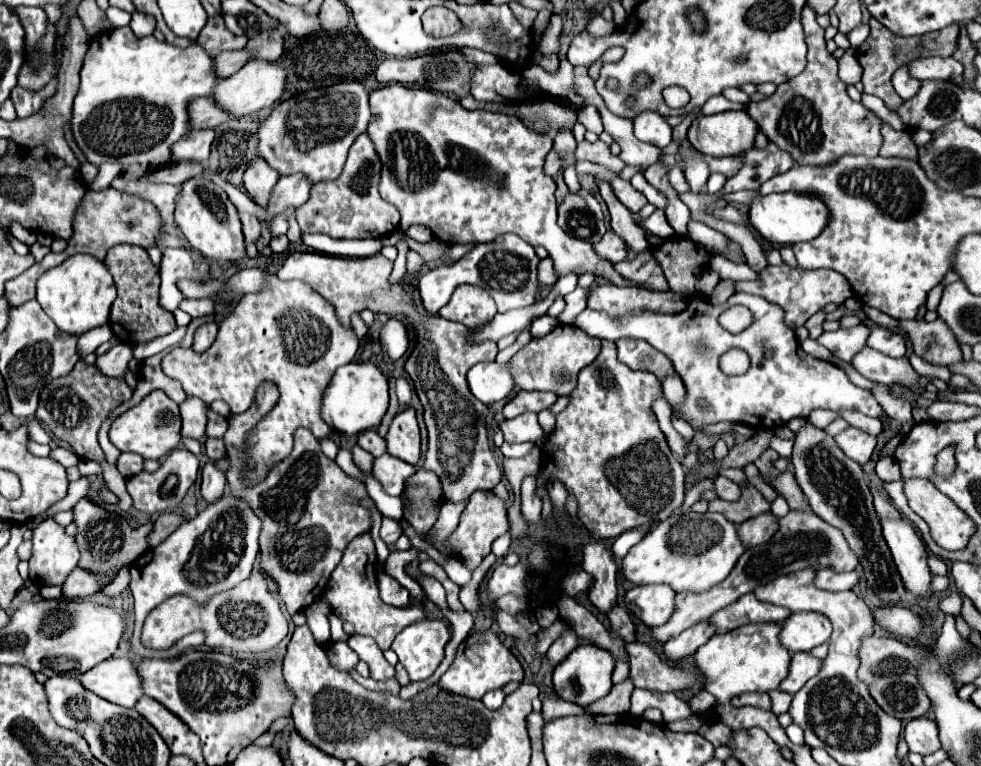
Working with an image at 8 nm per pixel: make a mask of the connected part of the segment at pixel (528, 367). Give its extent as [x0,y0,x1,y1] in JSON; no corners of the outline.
[511,325,601,395]

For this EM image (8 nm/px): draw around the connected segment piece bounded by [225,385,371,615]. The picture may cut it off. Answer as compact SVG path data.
M261 385L247 413L229 417L229 429L225 433L229 469L225 471L225 477L231 495L235 499L247 499L249 507L253 507L253 513L261 519L261 567L277 583L279 597L283 599L289 615L295 615L325 593L329 575L341 561L347 543L351 543L351 539L361 533L367 533L371 529L371 519L369 509L357 503L359 499L367 497L363 483L347 477L335 465L335 461L327 459L319 449L319 441L303 427L295 431L293 453L285 461L277 463L263 483L255 487L241 485L239 475L243 465L245 435L269 409L265 407L265 389L275 387Z

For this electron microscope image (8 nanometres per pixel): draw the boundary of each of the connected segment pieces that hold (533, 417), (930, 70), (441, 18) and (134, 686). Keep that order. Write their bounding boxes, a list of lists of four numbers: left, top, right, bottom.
[[499,413,545,441],[909,57,963,81],[423,7,461,37],[79,657,143,707]]

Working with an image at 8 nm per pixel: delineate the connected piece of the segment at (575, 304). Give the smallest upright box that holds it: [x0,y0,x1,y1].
[559,287,587,323]

